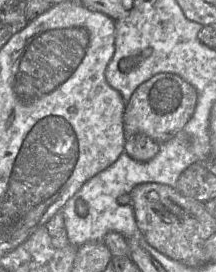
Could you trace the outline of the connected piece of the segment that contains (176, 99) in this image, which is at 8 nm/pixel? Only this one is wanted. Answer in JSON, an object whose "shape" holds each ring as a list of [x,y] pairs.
{"shape":[[[159,73],[140,84],[126,103],[123,124],[126,136],[144,134],[160,143],[182,131],[194,113],[197,102],[195,88],[173,73]]]}

